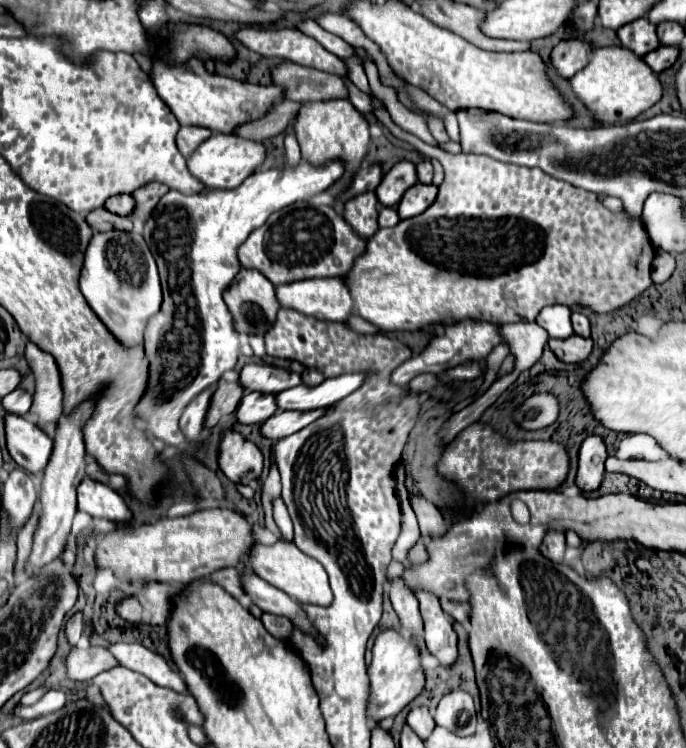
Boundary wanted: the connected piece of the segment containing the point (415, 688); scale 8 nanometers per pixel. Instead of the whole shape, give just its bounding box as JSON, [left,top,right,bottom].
[366,629,424,725]

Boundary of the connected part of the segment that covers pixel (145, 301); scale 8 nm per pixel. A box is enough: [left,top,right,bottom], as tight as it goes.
[80,231,162,347]

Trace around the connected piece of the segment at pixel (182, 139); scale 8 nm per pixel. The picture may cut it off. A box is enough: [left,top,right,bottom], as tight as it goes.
[176,125,212,157]

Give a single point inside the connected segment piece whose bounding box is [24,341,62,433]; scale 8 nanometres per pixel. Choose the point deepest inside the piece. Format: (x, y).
(47, 404)

